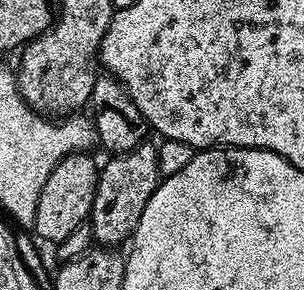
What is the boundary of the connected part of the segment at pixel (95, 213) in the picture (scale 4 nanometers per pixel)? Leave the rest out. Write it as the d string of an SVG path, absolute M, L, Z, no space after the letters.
M145 142L134 146L134 150L130 150L126 154L118 154L117 156L109 155L108 161L103 161L100 168L100 177L96 183L96 193L94 194L94 202L92 203L92 215L90 223L92 225L92 239L100 246L120 246L123 242L131 241L133 232L138 226L138 218L142 218L142 210L146 210L146 202L150 202L150 198L154 194L154 190L160 185L162 179L158 170L158 154L156 153L157 145L152 142Z

